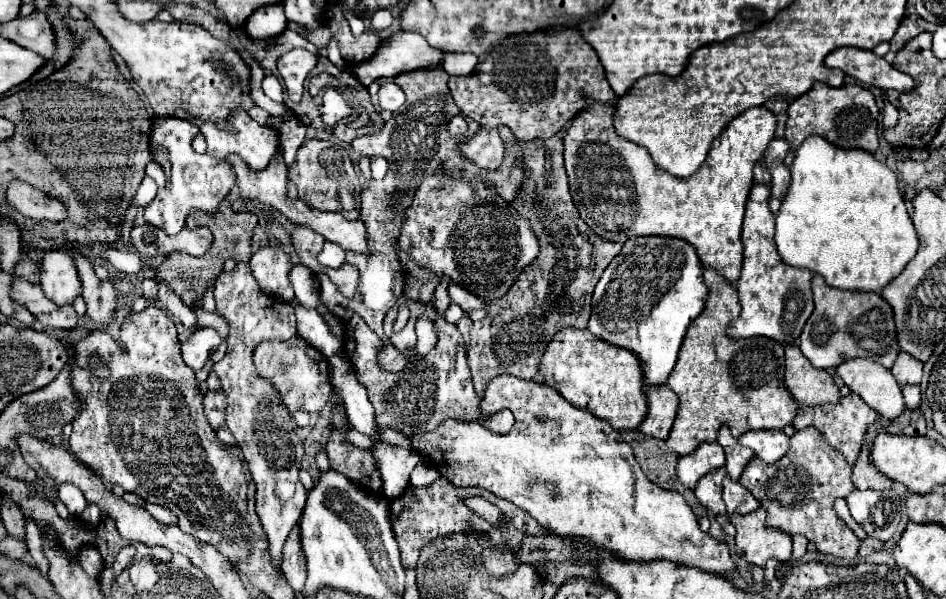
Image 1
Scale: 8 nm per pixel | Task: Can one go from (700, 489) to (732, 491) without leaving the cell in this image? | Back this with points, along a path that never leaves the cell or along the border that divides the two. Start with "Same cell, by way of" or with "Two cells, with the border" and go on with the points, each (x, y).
Two cells, with the border (726, 512), (726, 504), (722, 497), (722, 481), (723, 478), (725, 478), (725, 476), (727, 475)

